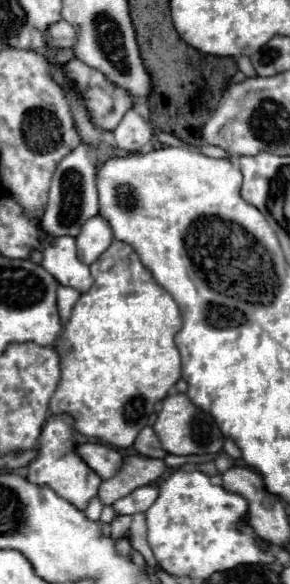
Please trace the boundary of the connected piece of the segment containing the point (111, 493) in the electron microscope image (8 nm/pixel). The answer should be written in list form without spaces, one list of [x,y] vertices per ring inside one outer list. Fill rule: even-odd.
[[[128,455],[124,457],[120,471],[100,485],[98,499],[102,501],[102,505],[112,505],[116,499],[130,495],[134,489],[158,481],[164,469],[166,465],[162,459]]]

